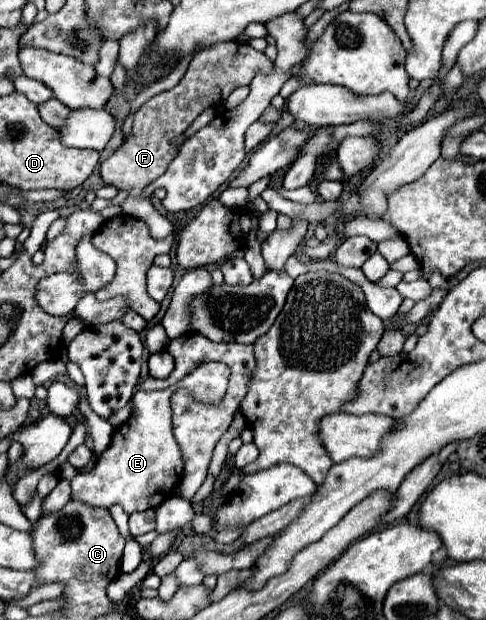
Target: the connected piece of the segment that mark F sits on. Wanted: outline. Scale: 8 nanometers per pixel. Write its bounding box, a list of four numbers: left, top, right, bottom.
[100,41,274,236]

